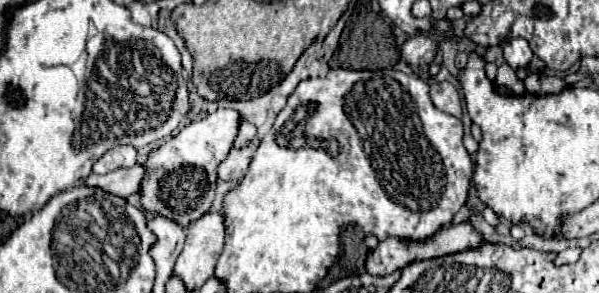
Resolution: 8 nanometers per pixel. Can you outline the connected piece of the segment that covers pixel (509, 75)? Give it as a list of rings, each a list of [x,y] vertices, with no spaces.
[[[507,63],[498,67],[495,83],[499,86],[506,86],[516,95],[520,95],[525,92],[523,80],[518,79],[516,71],[513,71]]]

